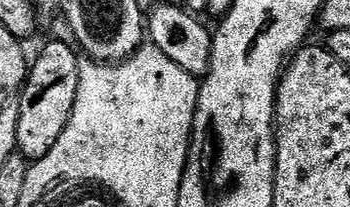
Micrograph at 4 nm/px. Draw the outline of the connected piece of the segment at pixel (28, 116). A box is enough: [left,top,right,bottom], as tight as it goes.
[17,39,82,161]

